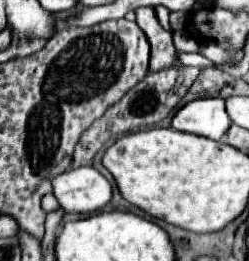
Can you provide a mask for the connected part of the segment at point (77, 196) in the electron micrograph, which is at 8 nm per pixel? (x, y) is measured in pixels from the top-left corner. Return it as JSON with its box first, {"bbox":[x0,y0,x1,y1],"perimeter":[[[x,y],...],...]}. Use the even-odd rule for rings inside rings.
{"bbox":[52,166,112,214],"perimeter":[[[92,166],[72,168],[52,180],[52,194],[64,212],[88,214],[112,200],[110,182]]]}

